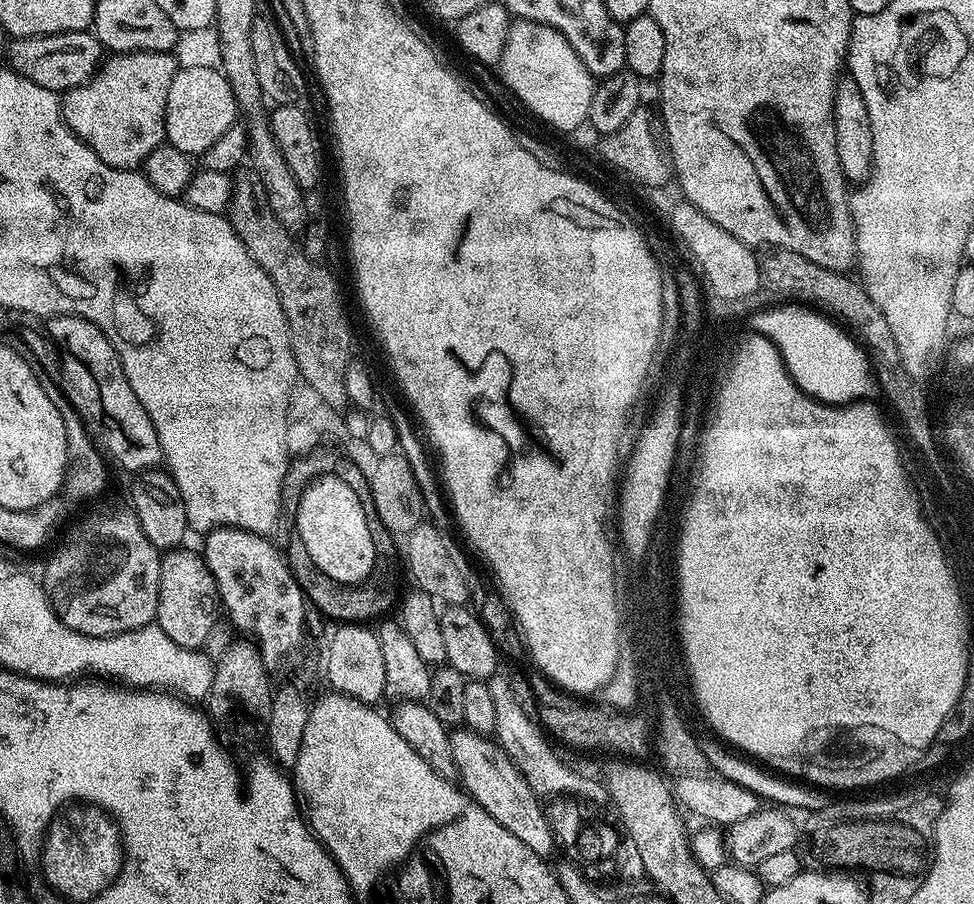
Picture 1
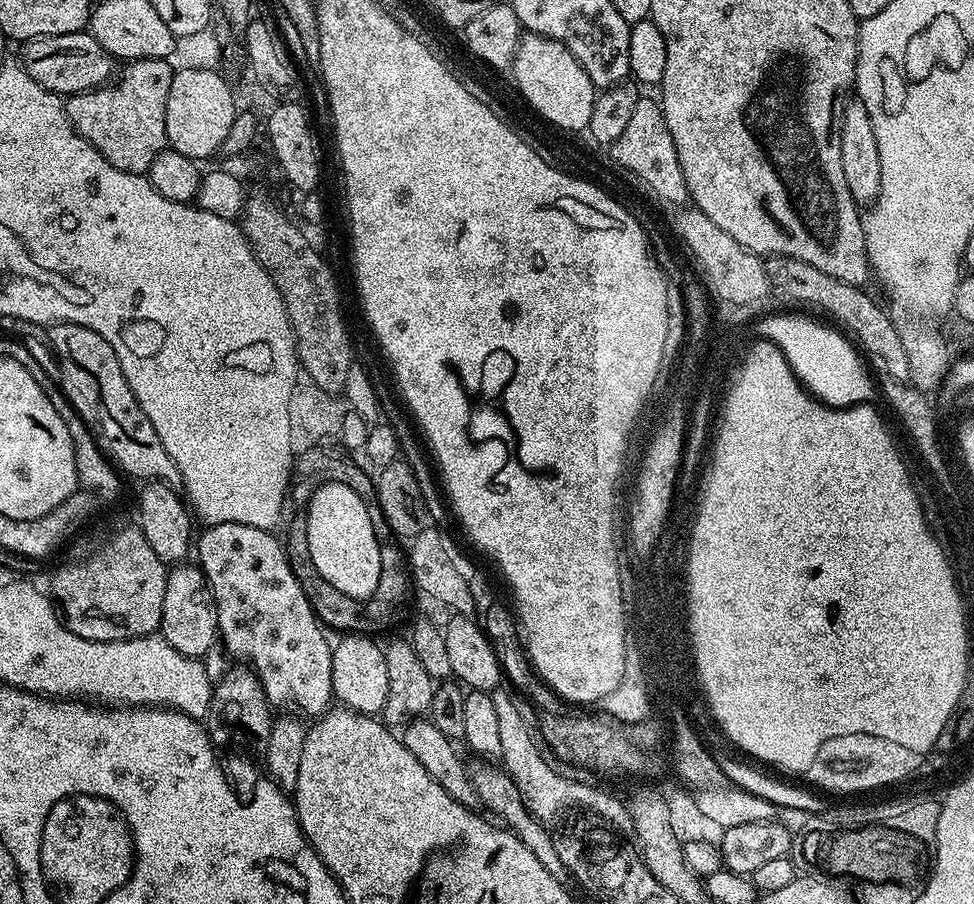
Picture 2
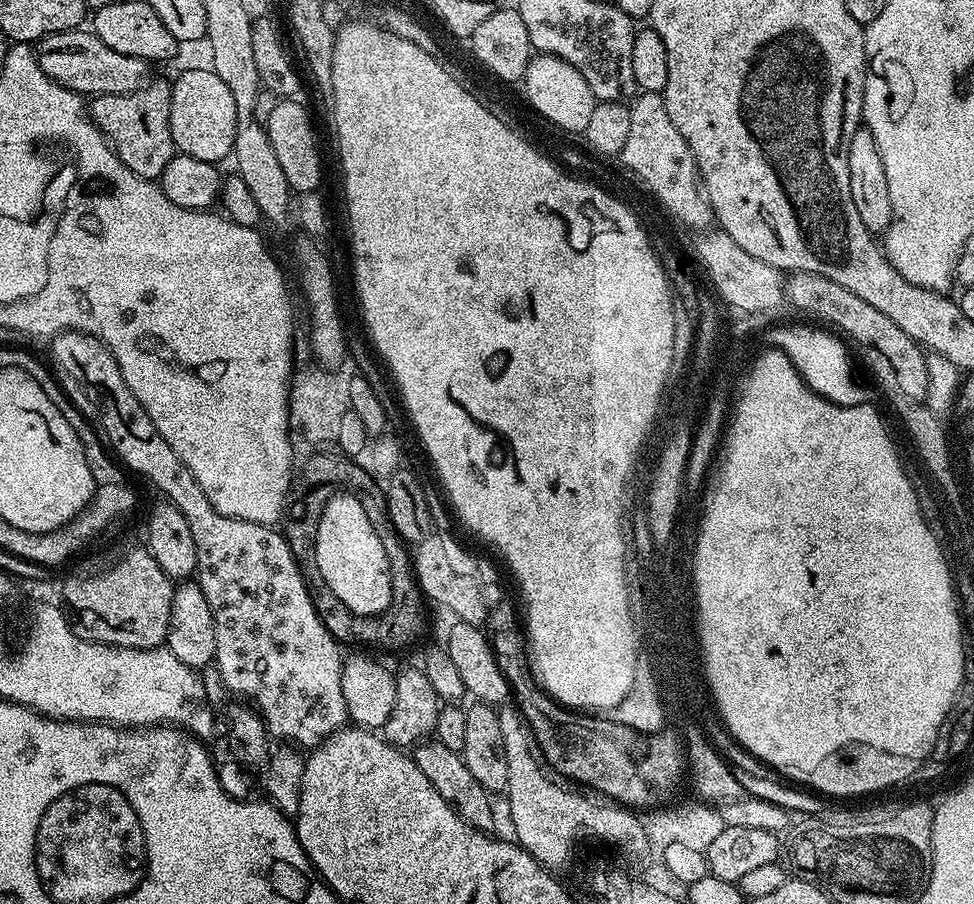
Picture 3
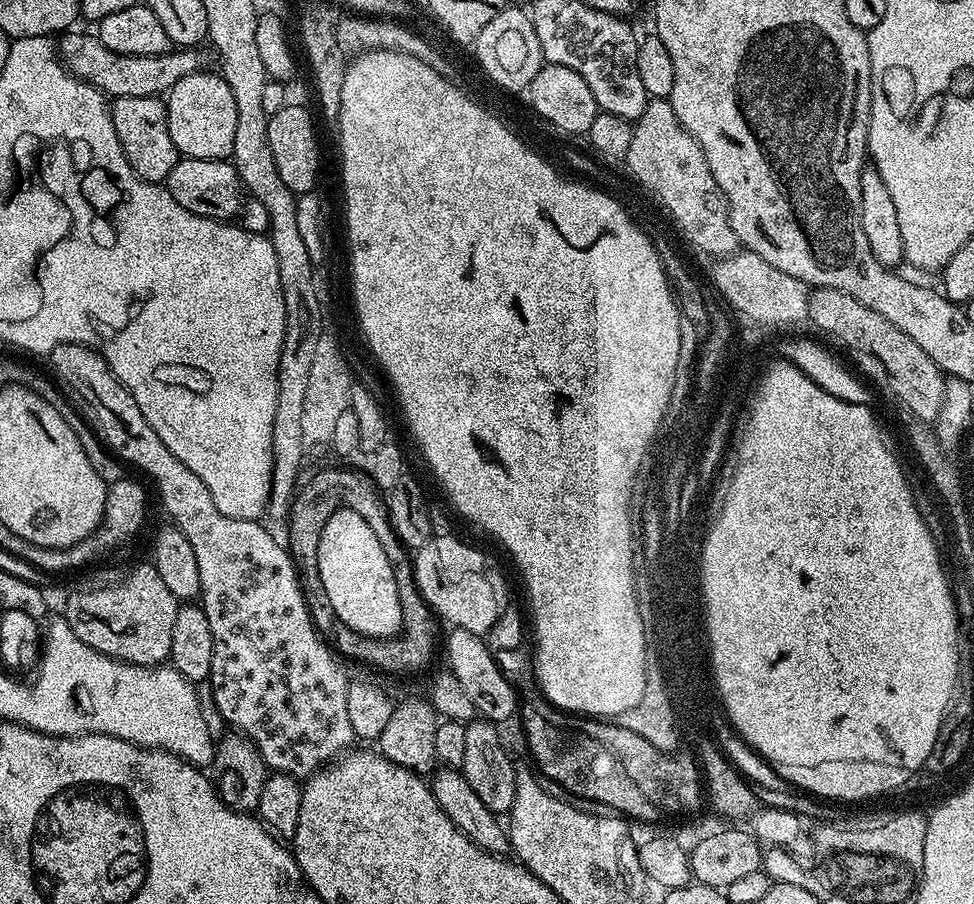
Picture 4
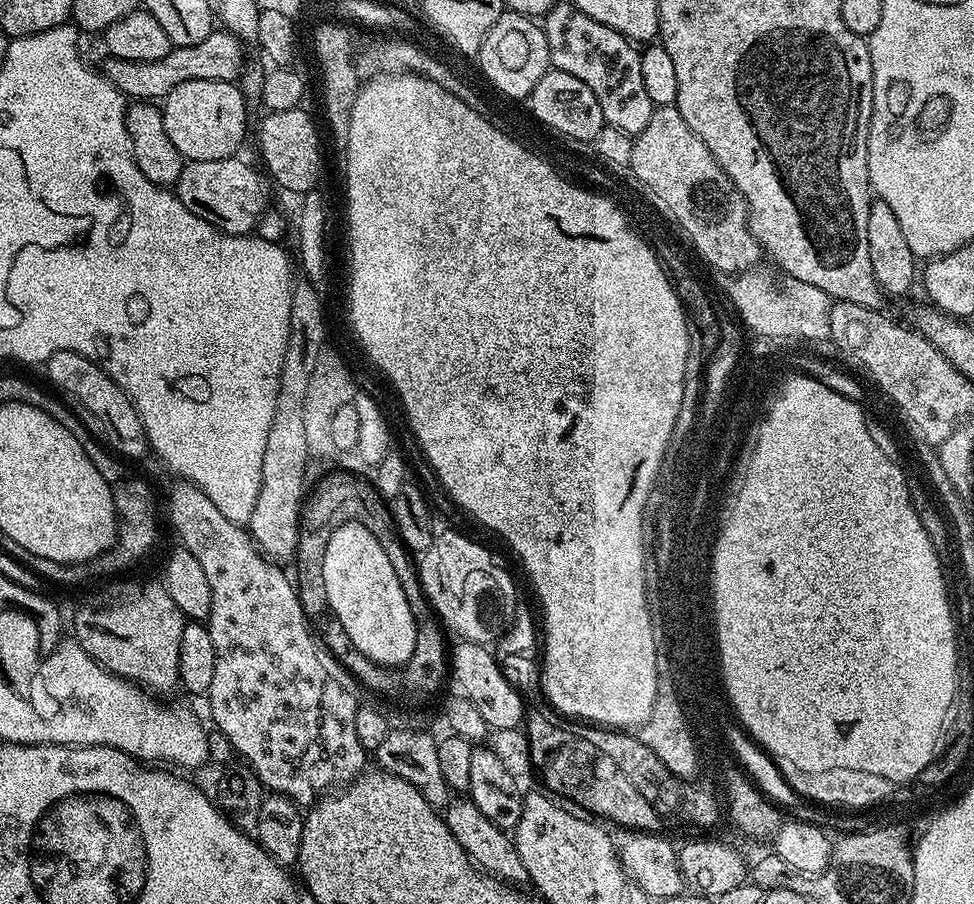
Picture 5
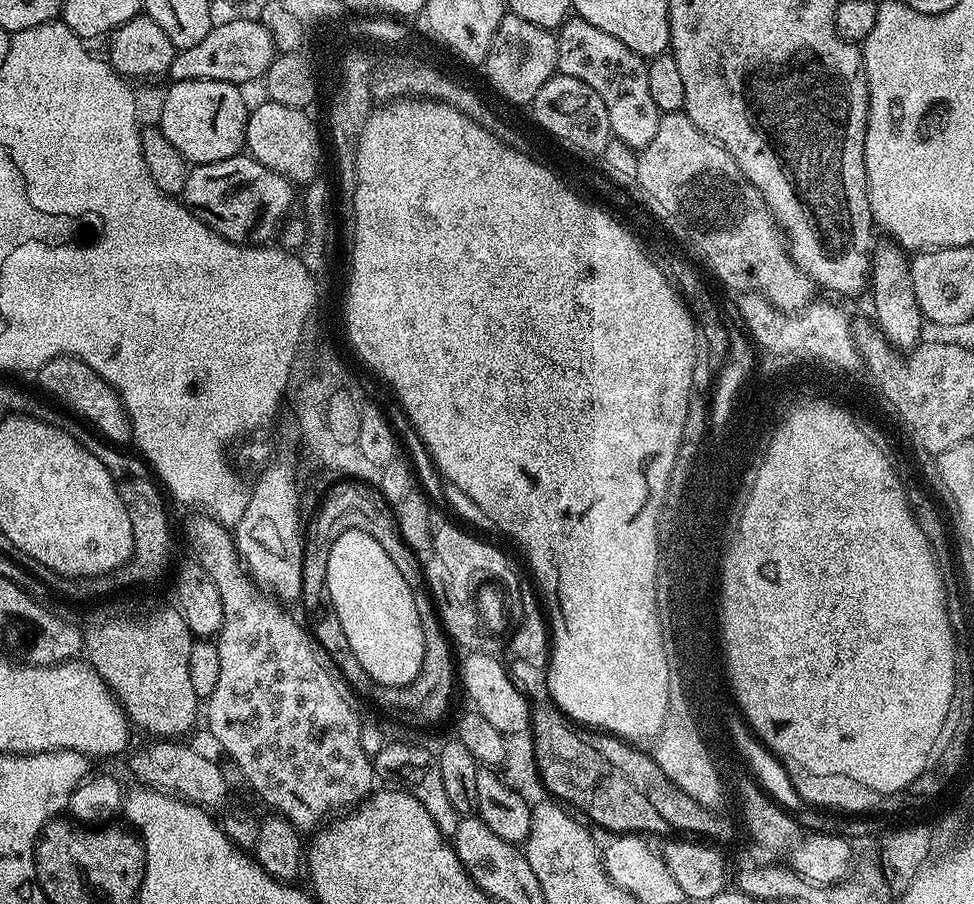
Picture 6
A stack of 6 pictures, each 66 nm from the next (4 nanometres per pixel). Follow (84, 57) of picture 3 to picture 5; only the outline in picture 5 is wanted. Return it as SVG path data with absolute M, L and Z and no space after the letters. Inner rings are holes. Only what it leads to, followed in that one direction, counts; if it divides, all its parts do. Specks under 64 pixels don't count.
M214 30L202 42L194 42L194 46L173 47L166 58L154 62L130 62L117 56L105 59L103 71L108 80L126 98L136 102L156 102L167 96L174 86L191 80L230 80L241 79L246 67L241 41L230 32Z

